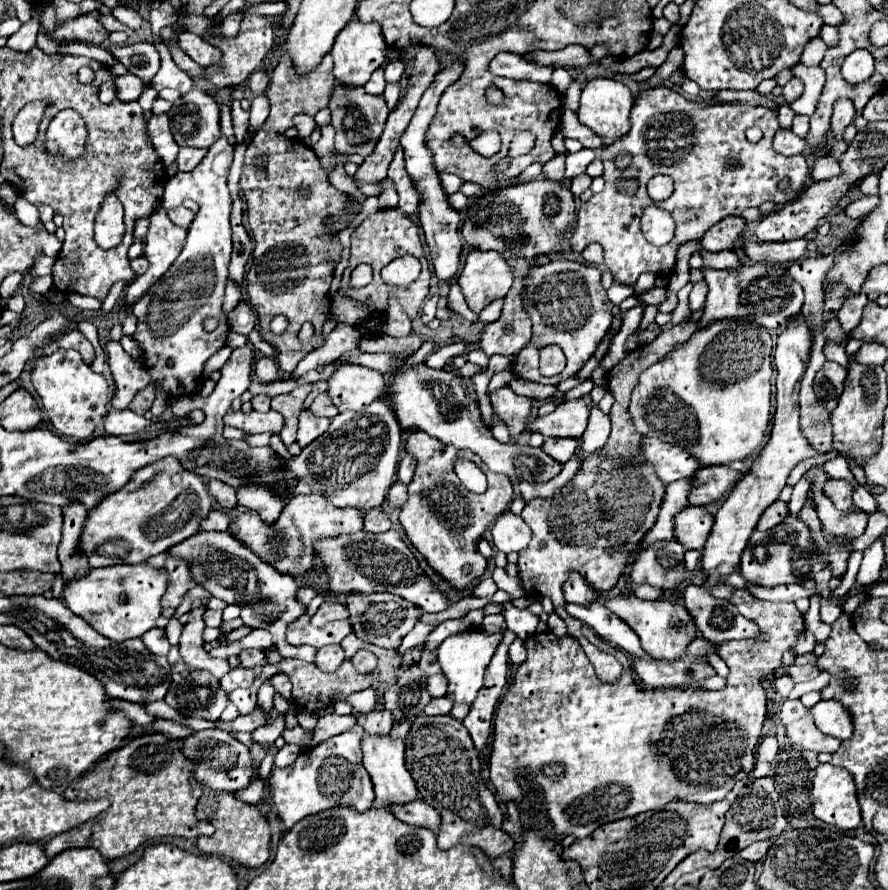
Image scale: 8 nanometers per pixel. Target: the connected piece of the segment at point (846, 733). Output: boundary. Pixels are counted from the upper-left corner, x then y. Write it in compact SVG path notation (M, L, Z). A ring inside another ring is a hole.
M821 700L811 708L817 728L837 740L849 740L853 736L851 712L837 700Z

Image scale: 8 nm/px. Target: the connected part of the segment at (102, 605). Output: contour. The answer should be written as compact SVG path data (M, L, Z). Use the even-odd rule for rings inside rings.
M117 564L109 568L89 570L87 576L79 580L69 580L63 588L65 606L81 616L89 626L113 642L123 642L129 638L143 636L153 628L155 620L161 616L161 596L165 594L167 574L163 568L149 564Z

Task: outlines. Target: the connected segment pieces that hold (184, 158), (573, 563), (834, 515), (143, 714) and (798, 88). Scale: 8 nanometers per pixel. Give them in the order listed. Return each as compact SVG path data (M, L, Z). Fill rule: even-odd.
M181 148L177 154L177 166L181 172L191 172L195 166L205 158L207 150L205 148Z
M687 316L681 324L673 326L671 330L665 330L653 342L627 352L627 356L615 368L609 370L607 390L615 398L609 412L613 424L609 440L599 452L583 460L581 470L553 498L549 500L535 498L527 502L527 506L521 512L521 516L533 530L533 540L525 550L519 552L519 562L517 562L523 588L529 596L535 598L549 596L553 600L555 612L565 620L569 636L579 640L579 644L583 646L587 658L595 668L595 674L603 682L617 680L621 676L621 664L617 662L615 656L601 652L587 638L583 638L581 622L565 614L563 608L565 600L561 598L561 586L565 582L565 574L569 574L569 570L573 568L581 572L585 580L593 584L593 588L601 592L611 590L621 578L631 554L635 552L635 548L639 548L643 536L655 524L661 502L665 498L667 484L661 482L657 472L651 466L647 466L641 456L643 436L637 434L631 416L627 414L629 396L633 386L637 384L641 370L665 358L665 354L669 354L673 346L685 342L695 330L697 330L697 322L691 322L691 316Z
M817 466L811 468L807 472L807 476L813 478L813 486L811 486L811 498L817 506L819 512L819 520L823 524L823 530L827 532L827 536L833 536L837 540L849 540L849 538L857 538L865 532L867 526L867 514L859 508L851 508L849 512L841 512L833 506L833 502L823 496L821 488L827 482L827 474Z
M113 700L113 706L115 706L117 710L121 710L123 714L127 714L133 724L143 724L143 726L147 726L147 724L153 724L153 722L157 720L155 716L147 714L147 710L145 710L143 704L133 704L133 702L125 702L125 700Z
M793 76L793 78L783 86L783 98L785 98L787 104L791 104L791 102L795 102L801 94L803 94L803 82Z

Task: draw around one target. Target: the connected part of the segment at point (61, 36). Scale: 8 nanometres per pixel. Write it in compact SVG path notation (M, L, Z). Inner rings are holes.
M91 12L91 14L79 16L79 18L69 18L61 26L57 24L55 16L45 14L43 20L41 20L41 26L55 40L105 44L107 38L109 38L109 32L99 24L99 12Z

